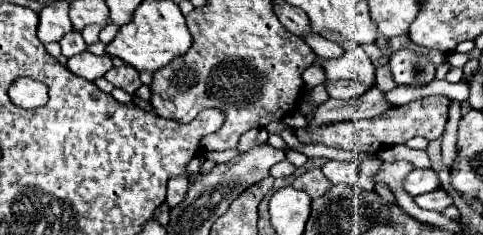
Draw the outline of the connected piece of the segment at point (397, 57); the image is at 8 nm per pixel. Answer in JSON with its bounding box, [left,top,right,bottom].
[389,50,435,84]

